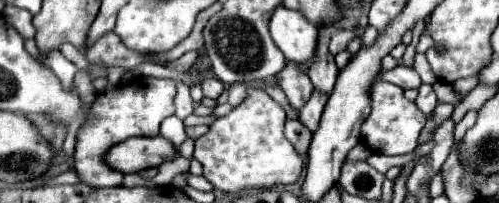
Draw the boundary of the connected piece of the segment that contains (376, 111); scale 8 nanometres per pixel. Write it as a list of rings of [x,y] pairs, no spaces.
[[[381,79],[373,85],[371,95],[373,95],[371,97],[373,109],[371,109],[371,115],[365,119],[365,123],[361,125],[361,137],[369,145],[369,149],[381,155],[405,155],[405,153],[415,151],[417,139],[427,121],[423,111],[419,111],[419,107],[413,101],[405,99],[401,87],[381,81]]]

